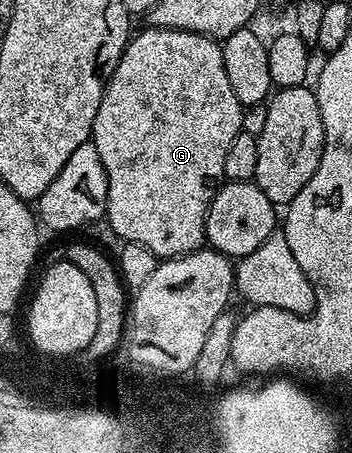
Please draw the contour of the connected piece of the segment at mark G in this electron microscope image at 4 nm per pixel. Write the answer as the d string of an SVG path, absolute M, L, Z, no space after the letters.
M145 27L145 32L140 32L129 39L128 44L124 48L124 53L120 56L120 61L116 63L116 68L112 71L112 75L107 77L104 97L98 106L98 114L94 118L94 126L92 127L92 139L90 141L98 150L98 158L102 158L102 166L106 170L106 178L108 179L108 210L106 218L110 222L110 226L114 226L114 230L120 235L121 241L129 244L137 244L138 246L146 246L146 250L153 252L157 258L173 260L176 256L185 256L191 252L199 252L205 247L204 239L204 223L206 222L206 214L210 202L216 196L216 189L220 187L224 180L224 167L226 166L226 154L230 150L230 142L234 142L234 138L242 131L244 126L244 108L238 102L238 98L234 94L234 90L230 90L230 78L226 75L226 62L224 61L224 49L221 41L212 39L211 36L204 36L201 32L183 32L182 30L174 30L173 28L153 28Z

